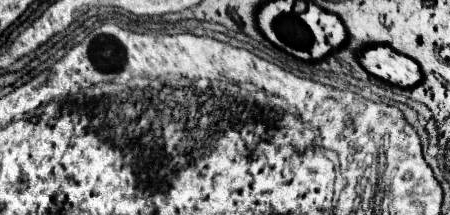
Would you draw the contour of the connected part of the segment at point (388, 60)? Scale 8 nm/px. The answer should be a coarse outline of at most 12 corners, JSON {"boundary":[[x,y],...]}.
{"boundary":[[390,46],[366,48],[360,64],[398,88],[424,80],[418,62]]}

